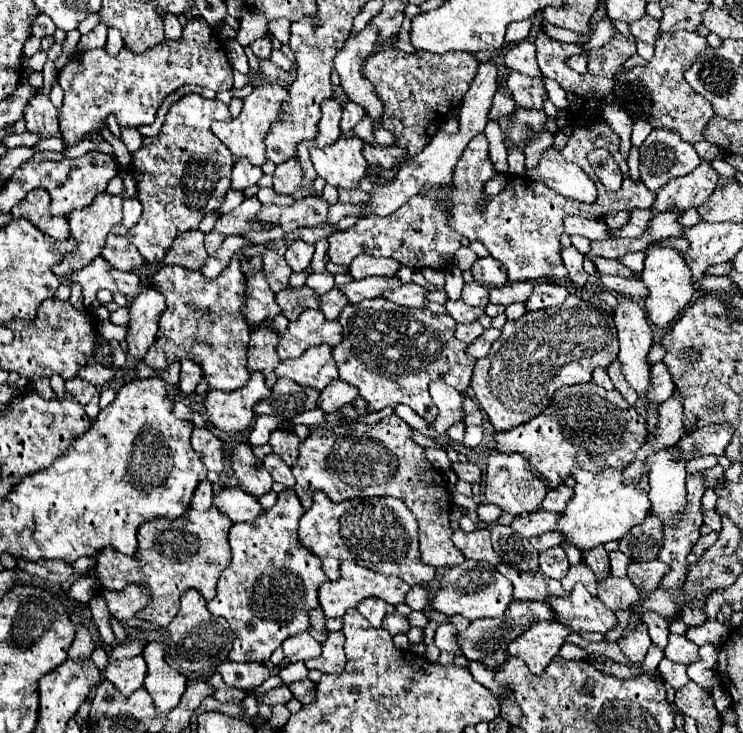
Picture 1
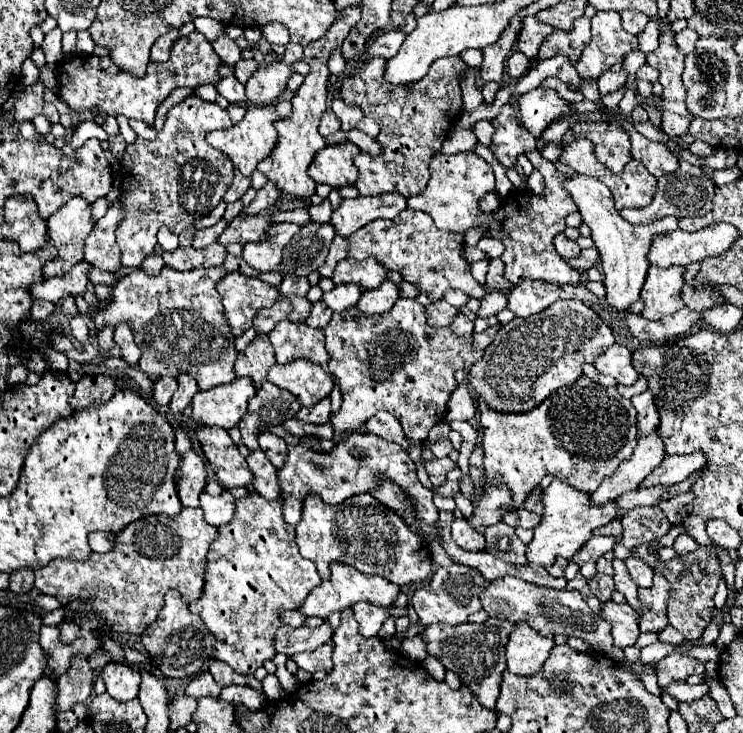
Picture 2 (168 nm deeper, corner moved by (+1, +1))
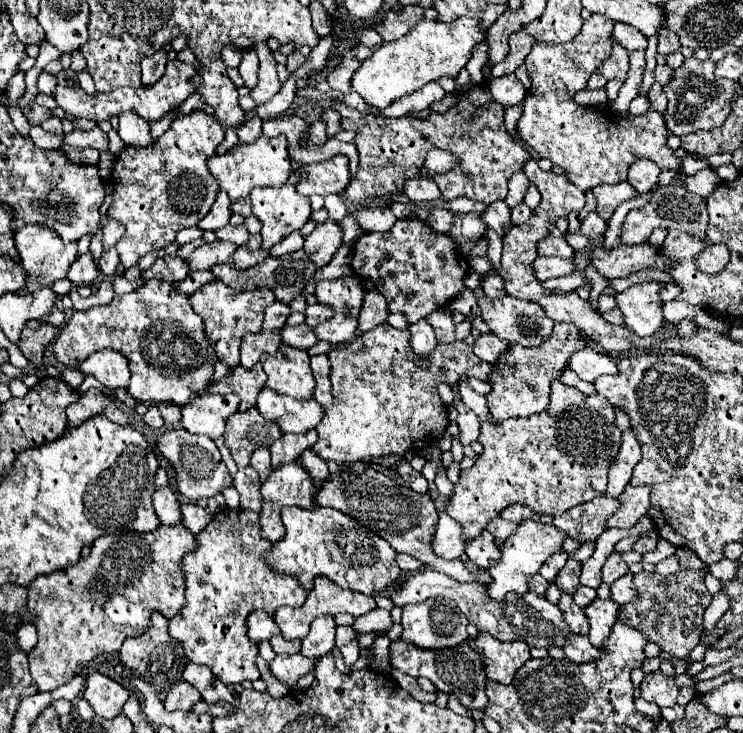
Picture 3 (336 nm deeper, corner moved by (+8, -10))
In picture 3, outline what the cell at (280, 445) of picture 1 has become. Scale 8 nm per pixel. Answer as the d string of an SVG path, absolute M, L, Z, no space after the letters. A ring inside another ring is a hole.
M259 448L257 452L253 452L251 456L251 466L257 470L259 480L265 482L271 474L271 460L269 460L269 450L267 448Z

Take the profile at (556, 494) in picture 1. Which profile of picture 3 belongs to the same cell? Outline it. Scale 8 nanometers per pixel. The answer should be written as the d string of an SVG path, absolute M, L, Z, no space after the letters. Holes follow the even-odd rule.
M509 506L509 508L505 508L505 512L501 512L501 516L503 518L507 518L507 520L511 522L521 522L521 520L525 520L525 518L539 518L533 510L529 510L529 508L525 508L525 506Z

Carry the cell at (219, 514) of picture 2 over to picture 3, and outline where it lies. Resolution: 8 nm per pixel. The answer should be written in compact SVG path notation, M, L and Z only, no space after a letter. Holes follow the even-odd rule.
M183 504L181 506L181 514L183 514L181 524L193 534L201 532L201 528L205 528L209 524L209 520L213 518L213 514L209 510L199 508L197 504Z

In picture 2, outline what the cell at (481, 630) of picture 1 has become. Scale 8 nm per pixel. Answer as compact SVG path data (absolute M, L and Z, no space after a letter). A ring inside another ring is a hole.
M490 617L484 623L464 623L464 625L430 625L424 629L424 641L428 645L428 653L440 657L446 669L452 669L460 675L462 683L476 693L478 701L486 709L496 709L496 697L500 693L502 673L506 671L506 643L510 633L516 629L516 623L504 621L498 617Z

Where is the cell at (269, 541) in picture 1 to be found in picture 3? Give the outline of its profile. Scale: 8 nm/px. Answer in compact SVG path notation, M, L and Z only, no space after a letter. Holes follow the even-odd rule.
M223 510L195 536L197 548L187 552L181 560L185 606L169 620L169 636L183 644L185 656L193 664L209 666L223 684L261 678L255 664L259 648L247 638L245 616L257 608L275 614L281 606L297 608L307 600L307 590L303 590L293 576L277 576L267 568L263 554L271 544L259 534L259 514Z

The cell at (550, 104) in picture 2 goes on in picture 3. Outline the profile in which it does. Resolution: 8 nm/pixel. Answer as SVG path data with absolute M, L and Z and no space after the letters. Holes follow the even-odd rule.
M593 14L589 20L583 22L581 32L565 44L543 44L543 42L535 42L531 52L525 58L525 66L529 70L529 78L533 80L533 86L527 90L525 102L523 102L523 114L517 122L517 132L521 136L521 140L541 158L549 158L553 164L561 166L567 170L567 178L579 186L583 192L599 186L599 184L617 184L623 182L627 176L629 166L635 162L635 158L649 158L653 160L661 170L671 170L677 172L679 170L679 158L667 148L665 140L667 140L667 128L665 128L665 120L663 114L657 112L653 106L641 114L641 116L617 116L611 110L601 110L601 108L593 108L593 106L581 106L573 100L573 96L583 90L587 86L589 76L611 56L611 46L613 46L613 26L615 22L609 20L603 14Z

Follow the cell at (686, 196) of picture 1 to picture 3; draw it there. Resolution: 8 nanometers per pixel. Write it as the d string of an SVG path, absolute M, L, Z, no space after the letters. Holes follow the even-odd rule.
M679 182L675 184L669 184L669 186L663 186L659 190L653 192L653 198L651 202L645 206L645 208L639 208L639 210L631 210L621 226L621 234L619 234L619 240L621 244L627 244L627 246L635 246L635 244L645 244L649 240L649 234L655 230L655 228L677 228L677 230L683 230L683 232L689 232L697 238L703 238L705 236L705 230L707 230L707 208L705 208L705 200L697 194L691 194L689 190L685 190Z

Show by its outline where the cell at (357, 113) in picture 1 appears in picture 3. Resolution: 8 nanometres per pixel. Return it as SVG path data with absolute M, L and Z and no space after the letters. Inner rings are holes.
M331 108L325 110L321 114L321 120L327 124L327 134L329 136L335 136L341 130L341 116L339 116L337 110L331 110Z

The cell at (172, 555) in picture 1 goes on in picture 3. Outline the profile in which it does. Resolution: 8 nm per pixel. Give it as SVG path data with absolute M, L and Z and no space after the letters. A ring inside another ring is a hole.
M183 524L157 526L153 532L125 532L99 536L93 542L91 554L79 558L75 566L67 566L49 576L39 576L29 584L27 608L31 624L37 628L39 642L29 652L31 676L37 682L39 692L51 692L67 684L83 662L93 660L99 654L115 654L129 636L141 636L149 626L151 612L161 612L165 618L177 616L181 604L185 604L185 580L181 580L181 556L195 548L195 536L185 532Z

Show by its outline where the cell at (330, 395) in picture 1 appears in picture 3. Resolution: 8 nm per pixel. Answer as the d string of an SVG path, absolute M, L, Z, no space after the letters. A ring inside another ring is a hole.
M309 430L305 434L289 434L289 436L281 436L271 448L271 466L279 468L281 464L287 462L297 462L299 454L307 448L311 448L317 442L317 432Z

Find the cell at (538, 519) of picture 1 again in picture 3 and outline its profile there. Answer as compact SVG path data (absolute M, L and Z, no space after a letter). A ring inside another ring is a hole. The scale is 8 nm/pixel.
M495 516L493 520L489 520L489 524L487 524L487 532L491 532L495 538L499 538L499 540L507 540L511 534L513 534L513 528L515 528L517 524L515 522L509 522L509 520L503 520L503 518L499 518L499 516Z

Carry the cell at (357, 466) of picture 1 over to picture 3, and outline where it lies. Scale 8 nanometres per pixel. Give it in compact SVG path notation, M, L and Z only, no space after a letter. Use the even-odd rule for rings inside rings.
M293 462L293 464L285 464L285 468L279 468L279 470L273 470L269 480L265 480L261 484L261 498L263 498L263 508L261 508L261 514L259 514L259 520L261 520L261 536L269 542L279 542L283 536L285 536L285 528L283 528L283 522L281 522L281 508L283 506L299 506L299 508L313 508L313 492L317 492L319 484L315 484L311 480L311 476L307 474L307 470L299 464L299 462Z

